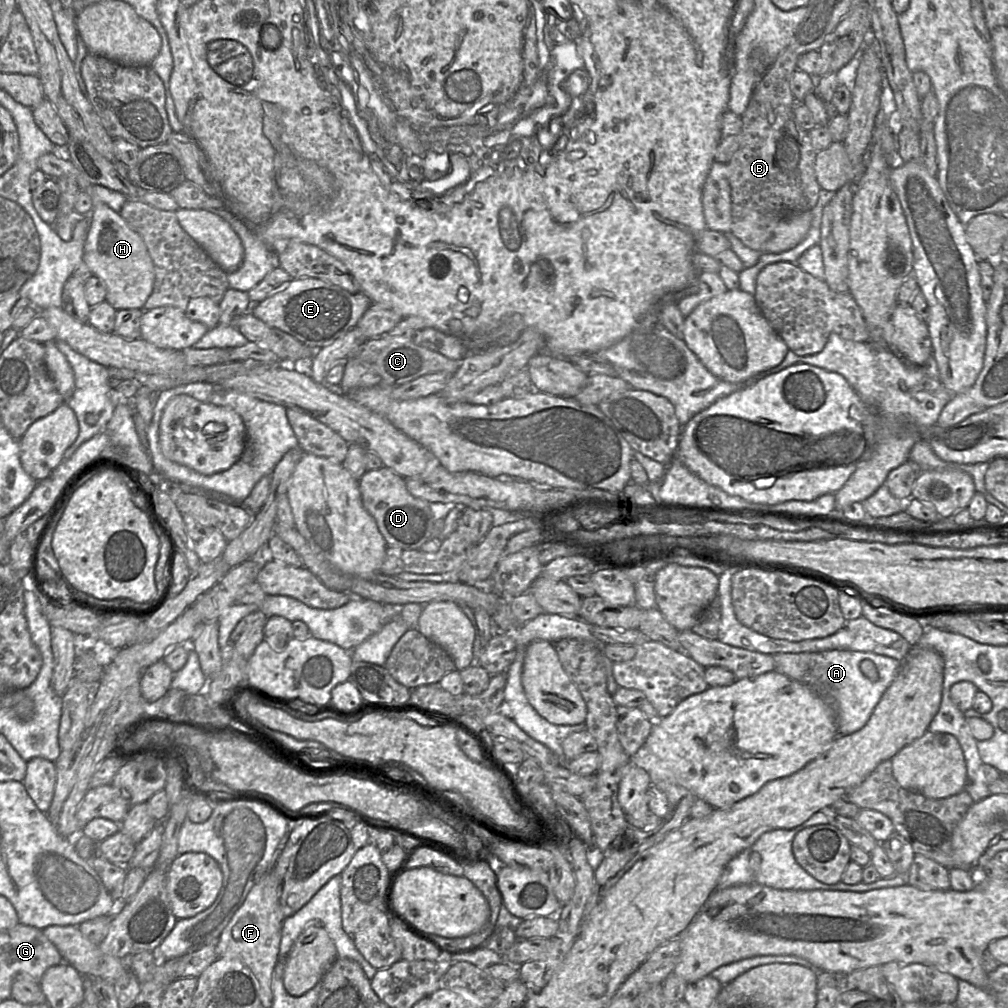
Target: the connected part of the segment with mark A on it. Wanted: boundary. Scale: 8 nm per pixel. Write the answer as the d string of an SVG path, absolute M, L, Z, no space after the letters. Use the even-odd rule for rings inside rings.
M827 650L823 652L776 653L773 654L775 670L793 680L808 685L828 700L836 712L838 733L849 735L862 729L879 703L886 689L901 669L897 659L873 652L853 650ZM870 660L877 668L879 678L873 682L860 670L860 663Z

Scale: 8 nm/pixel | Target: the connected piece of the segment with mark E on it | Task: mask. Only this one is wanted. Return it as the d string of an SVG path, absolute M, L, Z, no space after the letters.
M303 277L292 279L286 287L255 304L251 313L271 328L290 334L307 346L323 348L354 328L371 305L372 301L362 291L352 294L330 282Z

